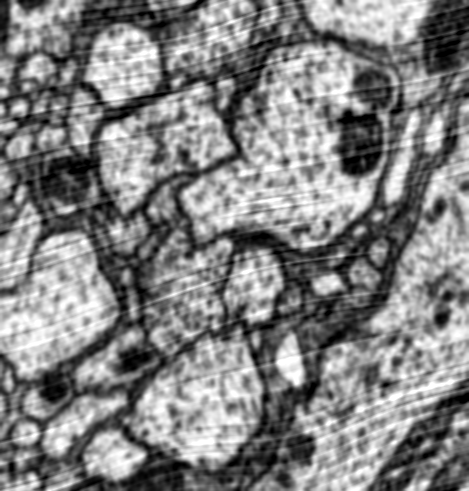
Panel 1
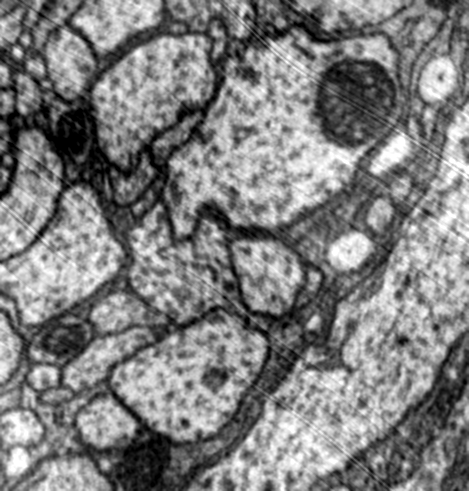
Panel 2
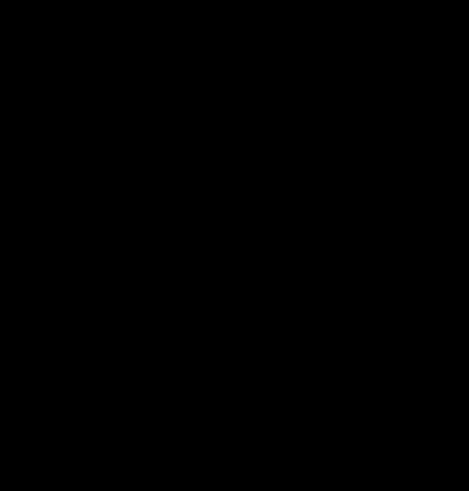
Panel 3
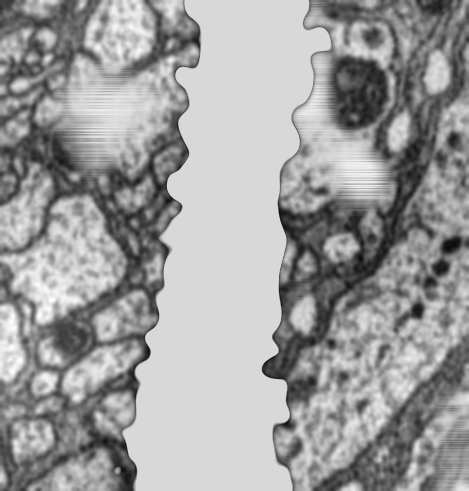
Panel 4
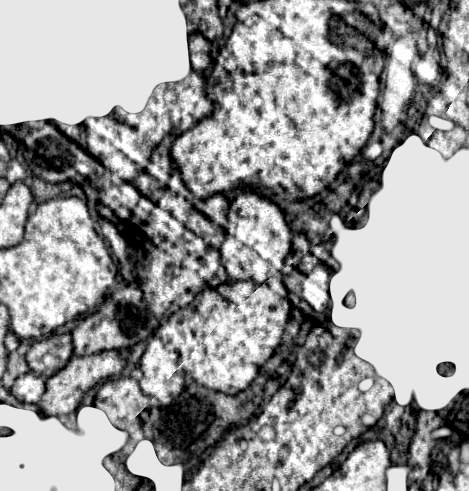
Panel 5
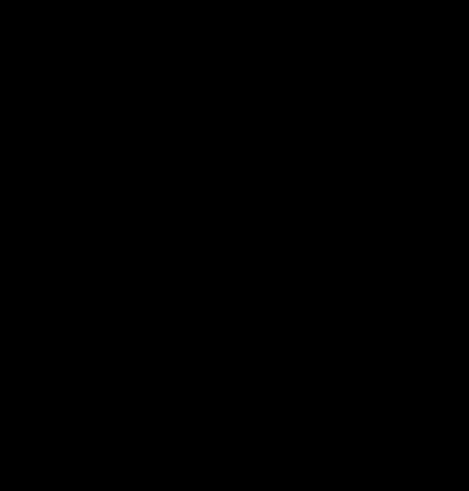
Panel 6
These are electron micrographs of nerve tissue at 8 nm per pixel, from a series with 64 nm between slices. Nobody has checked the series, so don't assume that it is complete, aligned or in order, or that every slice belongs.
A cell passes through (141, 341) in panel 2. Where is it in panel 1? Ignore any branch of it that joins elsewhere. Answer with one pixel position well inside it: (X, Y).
(87, 411)

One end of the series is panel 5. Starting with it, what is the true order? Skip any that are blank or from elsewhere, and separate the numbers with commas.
5, 1, 4, 2

